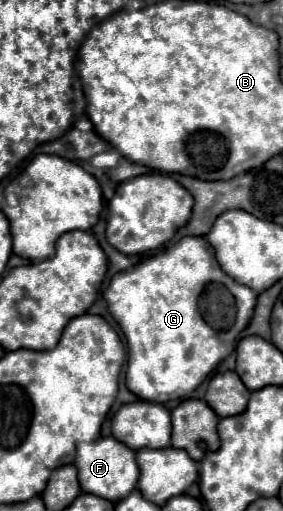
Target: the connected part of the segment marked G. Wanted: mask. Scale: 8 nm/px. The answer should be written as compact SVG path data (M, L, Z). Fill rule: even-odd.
M185 236L165 252L149 256L129 270L117 272L103 292L103 298L127 338L127 388L141 400L159 404L187 398L217 364L235 350L237 338L249 324L257 302L257 294L251 288L223 274L211 244L199 236Z

